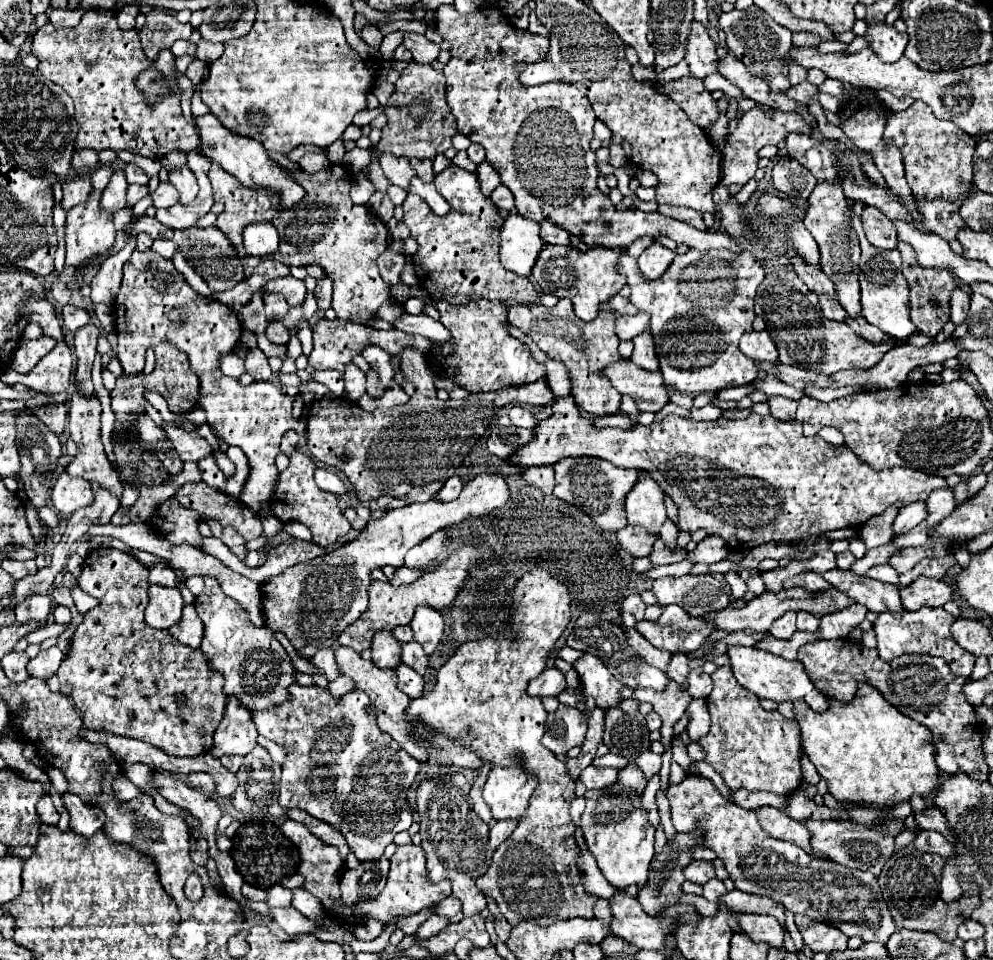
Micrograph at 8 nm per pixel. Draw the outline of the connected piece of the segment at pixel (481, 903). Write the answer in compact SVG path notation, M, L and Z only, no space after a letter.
M459 772L453 774L439 774L433 778L425 778L419 782L419 786L415 788L415 808L419 814L419 822L421 822L421 830L423 830L423 850L427 854L427 876L433 884L437 882L451 882L453 888L453 896L457 900L463 902L463 914L465 916L473 916L479 914L487 904L485 904L485 894L477 888L477 878L485 872L485 868L489 868L489 860L493 856L493 850L487 844L489 838L489 828L485 822L481 822L471 806L471 798L469 798L469 790L471 784L467 782L467 778Z

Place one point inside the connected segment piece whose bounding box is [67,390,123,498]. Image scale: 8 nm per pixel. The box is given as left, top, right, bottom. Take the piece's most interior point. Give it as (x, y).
(91, 463)

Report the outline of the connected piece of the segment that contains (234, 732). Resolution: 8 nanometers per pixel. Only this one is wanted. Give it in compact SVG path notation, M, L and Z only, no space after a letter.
M229 700L225 706L225 716L213 734L213 748L209 754L221 758L225 754L249 754L257 744L257 728L251 720L251 714L237 702Z

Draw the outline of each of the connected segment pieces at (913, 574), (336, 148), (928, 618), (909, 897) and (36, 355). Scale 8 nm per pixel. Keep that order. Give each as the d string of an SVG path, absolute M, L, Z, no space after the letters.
M923 558L917 568L911 568L905 574L899 574L899 588L911 584L919 576L929 578L943 578L945 576L945 558Z
M337 140L337 142L333 142L333 144L327 148L327 158L329 158L331 164L341 164L341 162L343 162L343 154L345 154L343 140Z
M921 608L917 612L879 612L875 620L875 634L877 634L877 650L881 660L891 662L893 658L911 652L911 654L931 654L945 658L949 670L955 676L970 677L975 666L976 656L965 652L955 638L951 636L951 624L955 622L955 616L947 614L943 608Z
M905 848L893 854L879 874L879 886L883 900L887 900L893 918L897 920L899 928L911 930L927 930L935 932L943 942L953 942L957 936L957 924L969 918L969 912L977 908L977 886L973 880L965 882L965 896L959 902L943 904L939 898L939 882L941 882L941 868L945 860L935 854L921 854L915 848Z
M41 336L37 340L31 340L31 342L21 342L13 354L11 354L11 362L9 366L21 374L29 374L33 370L33 366L47 354L53 350L57 342L49 336Z

